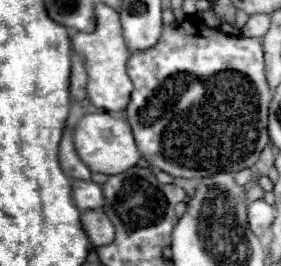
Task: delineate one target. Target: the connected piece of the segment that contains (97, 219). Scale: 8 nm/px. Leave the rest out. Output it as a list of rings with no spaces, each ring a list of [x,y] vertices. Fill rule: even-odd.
[[[102,209],[84,211],[80,215],[80,219],[82,219],[82,227],[84,227],[84,231],[94,247],[110,245],[114,241],[114,225]]]

